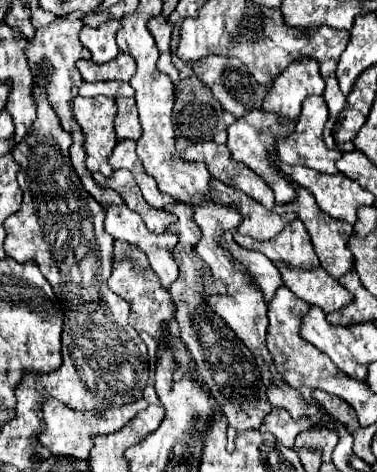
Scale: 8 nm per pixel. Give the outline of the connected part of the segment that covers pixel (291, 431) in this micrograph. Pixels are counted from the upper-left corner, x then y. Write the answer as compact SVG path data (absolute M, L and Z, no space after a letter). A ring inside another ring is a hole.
M271 409L271 413L263 419L261 423L261 431L269 431L273 433L283 445L291 447L295 437L305 431L305 429L311 429L311 419L301 419L301 421L293 421L293 417L283 411L283 409ZM305 423L305 425L303 425Z

